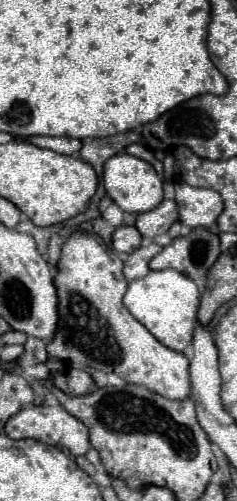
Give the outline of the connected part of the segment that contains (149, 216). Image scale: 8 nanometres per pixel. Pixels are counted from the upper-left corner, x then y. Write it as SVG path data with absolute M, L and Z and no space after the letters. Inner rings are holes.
M162 199L162 203L150 211L142 211L138 213L138 219L136 219L136 229L152 239L156 237L158 233L164 233L168 231L170 223L178 219L178 207L176 207L176 201L170 201L170 199Z

